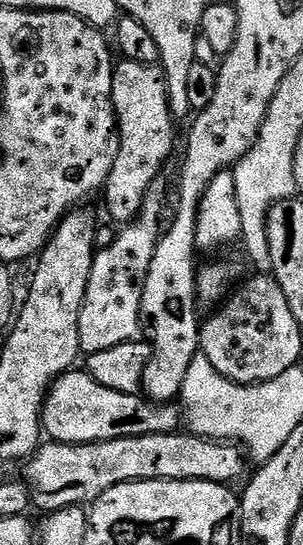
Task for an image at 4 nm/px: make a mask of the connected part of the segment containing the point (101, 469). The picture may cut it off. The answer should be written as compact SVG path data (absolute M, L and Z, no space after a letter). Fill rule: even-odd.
M174 433L172 435L140 435L139 437L123 437L115 441L102 443L54 443L42 442L37 452L24 464L24 482L31 488L31 499L42 507L42 512L52 513L64 507L92 505L98 497L107 493L107 489L115 489L115 485L138 483L148 479L198 479L212 483L233 485L233 482L245 471L247 455L238 444L232 441L206 439L192 433Z

